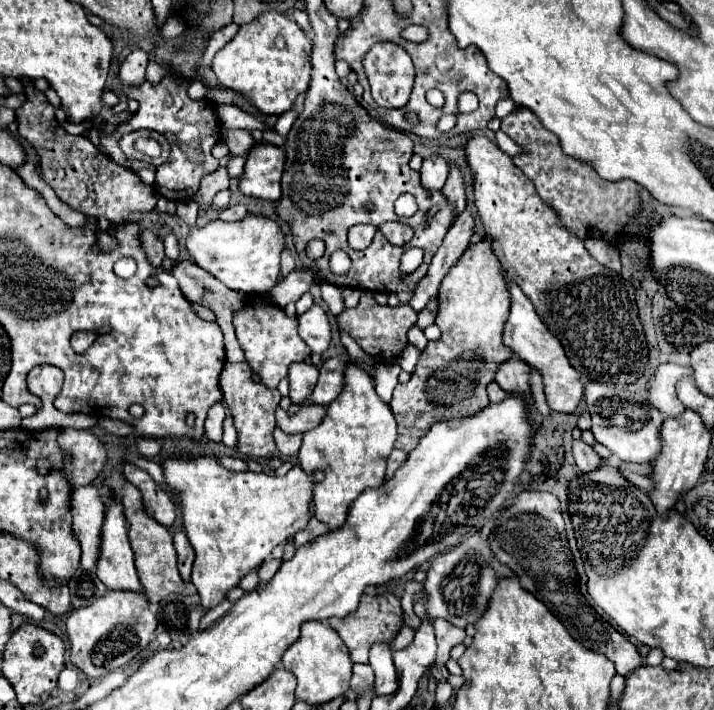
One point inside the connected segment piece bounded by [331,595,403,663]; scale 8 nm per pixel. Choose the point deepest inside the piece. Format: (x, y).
(378, 618)

